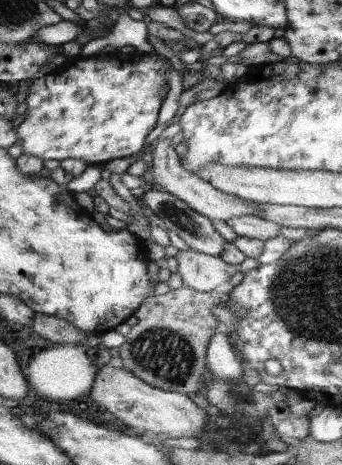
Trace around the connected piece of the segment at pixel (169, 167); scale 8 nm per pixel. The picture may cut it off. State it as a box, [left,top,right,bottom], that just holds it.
[148,138,260,221]

